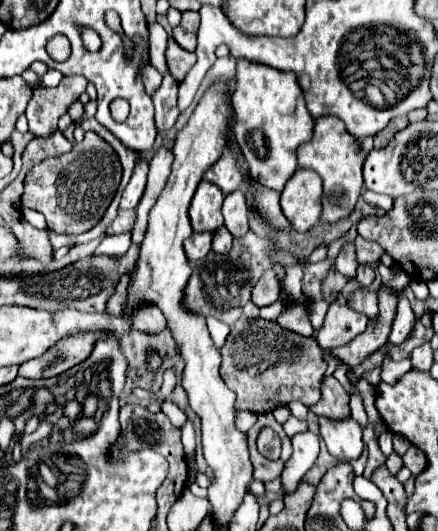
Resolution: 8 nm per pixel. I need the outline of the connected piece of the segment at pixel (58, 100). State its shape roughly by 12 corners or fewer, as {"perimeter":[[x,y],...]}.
{"perimeter":[[81,75],[35,89],[25,115],[35,137],[49,137],[85,91]]}

